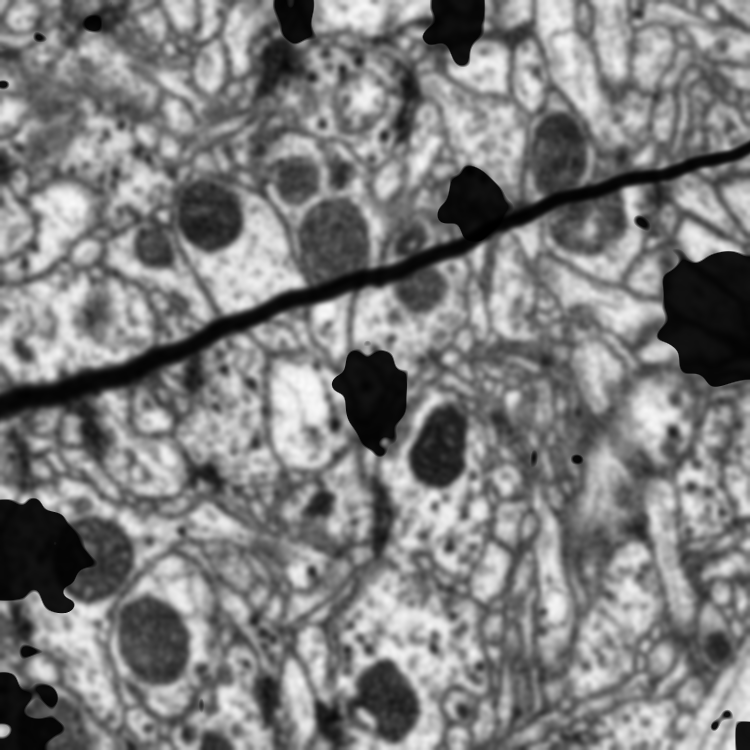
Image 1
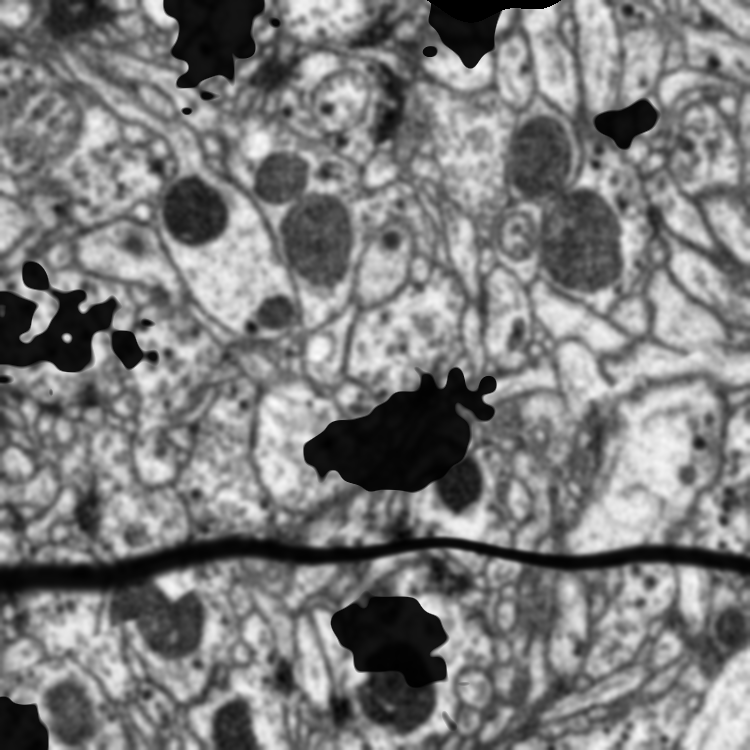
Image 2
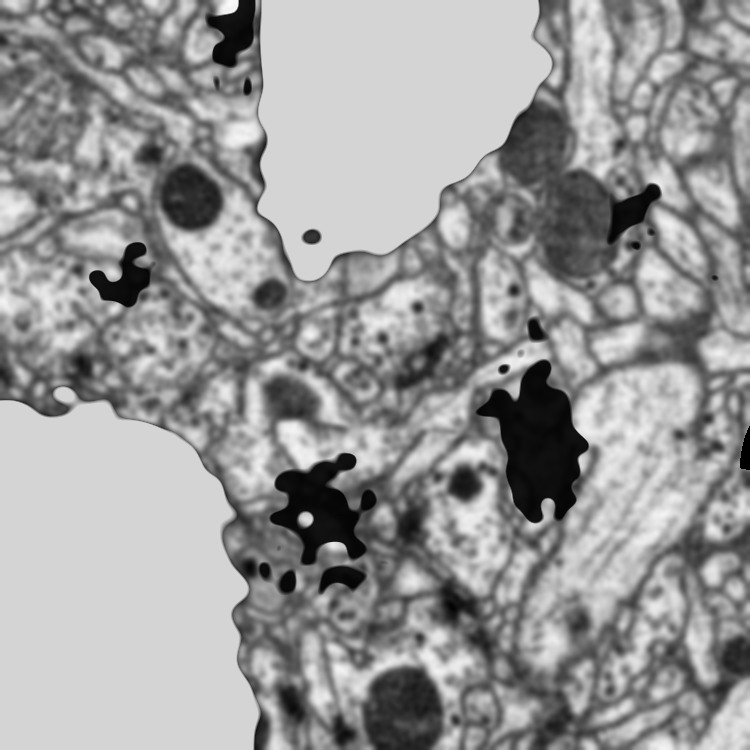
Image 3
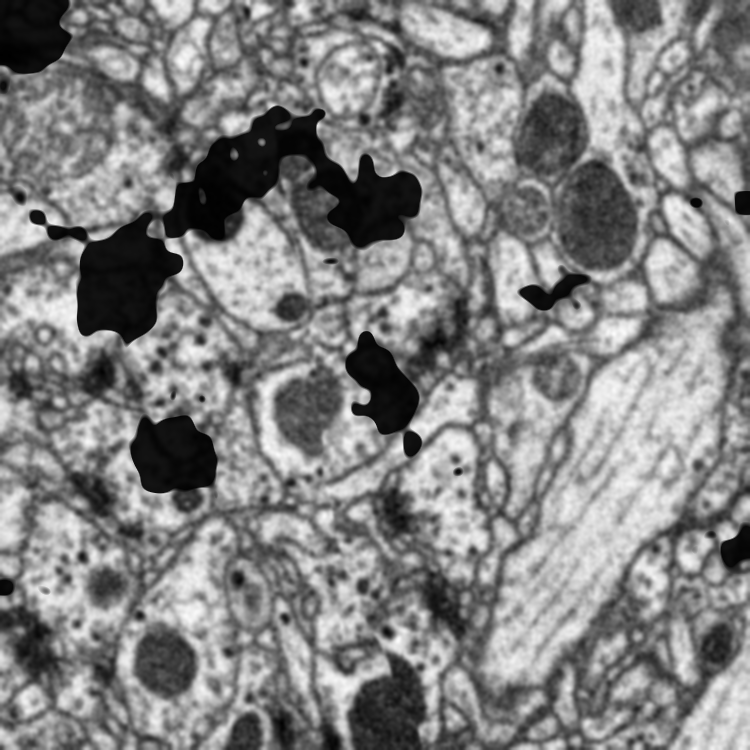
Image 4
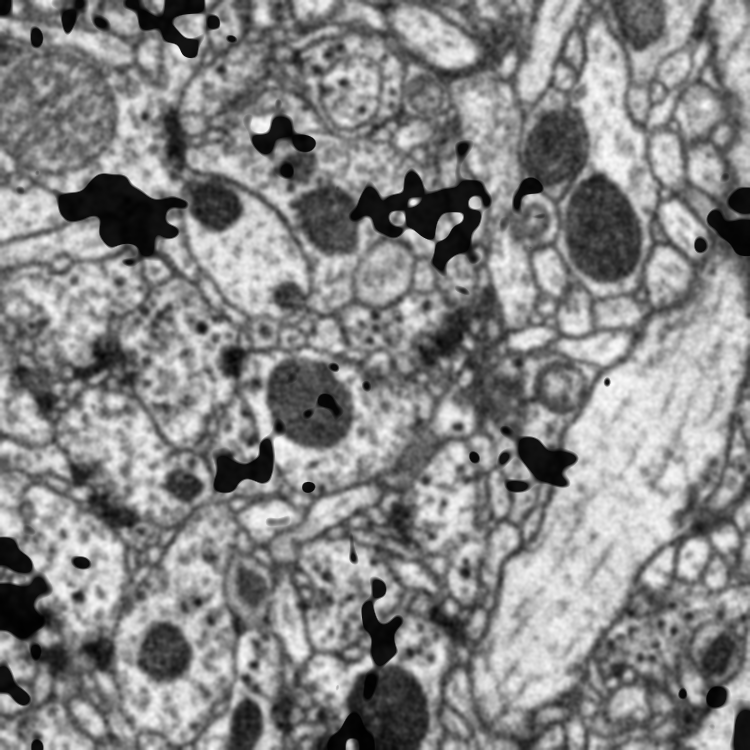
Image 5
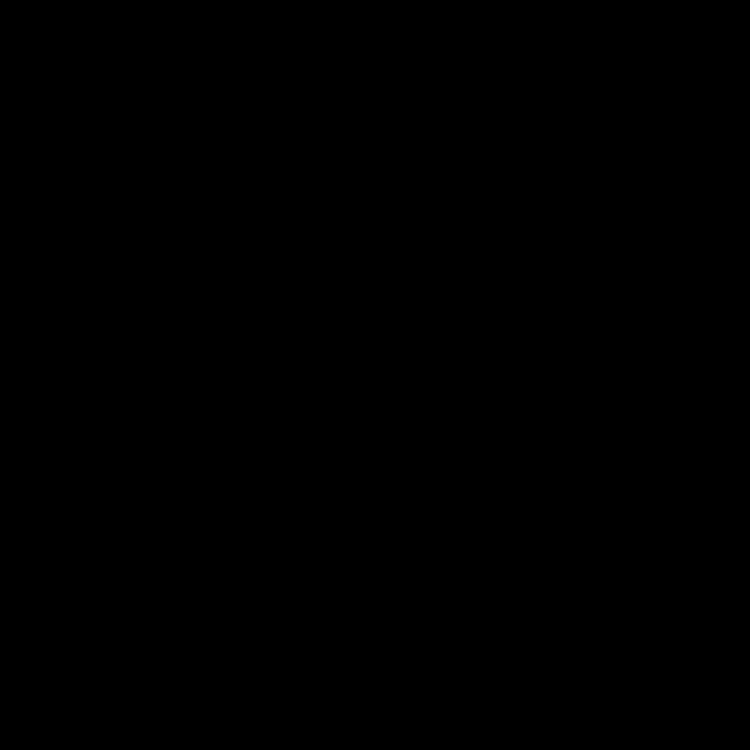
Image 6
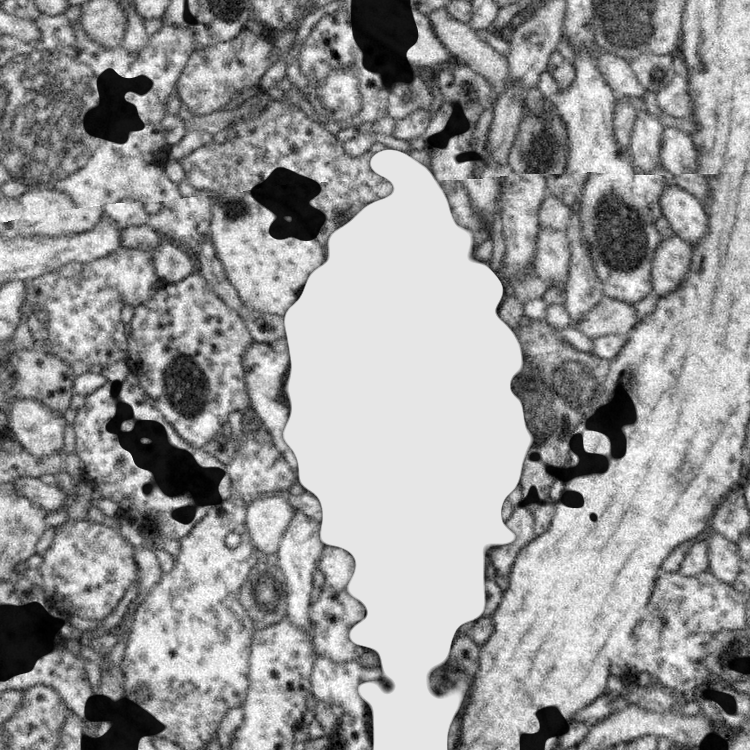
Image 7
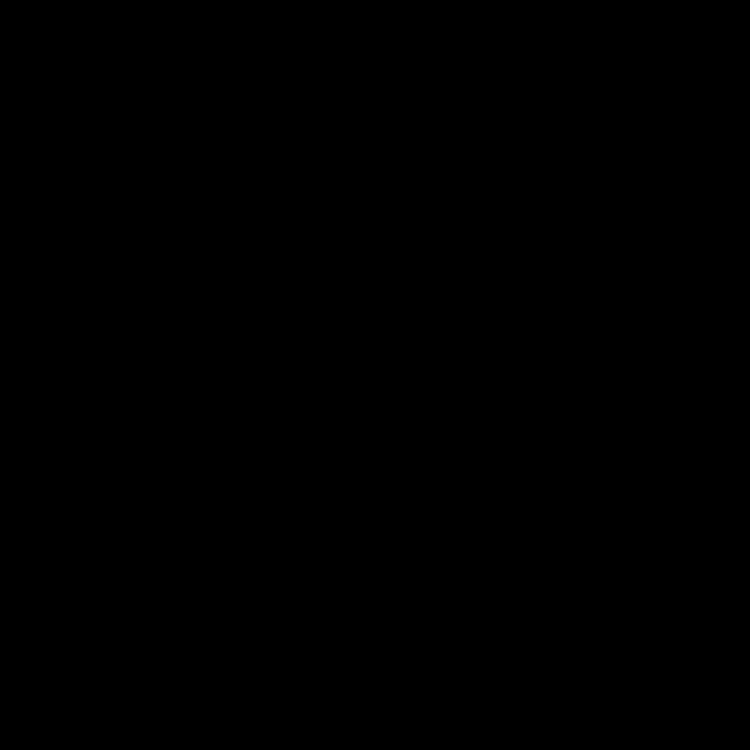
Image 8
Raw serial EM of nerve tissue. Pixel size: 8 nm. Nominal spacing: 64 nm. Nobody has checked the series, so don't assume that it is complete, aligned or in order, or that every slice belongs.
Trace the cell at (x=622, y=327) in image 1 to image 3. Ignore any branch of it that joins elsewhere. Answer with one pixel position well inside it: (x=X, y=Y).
(x=554, y=297)

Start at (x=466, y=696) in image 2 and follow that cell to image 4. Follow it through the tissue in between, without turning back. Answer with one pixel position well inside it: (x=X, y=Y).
(x=459, y=688)

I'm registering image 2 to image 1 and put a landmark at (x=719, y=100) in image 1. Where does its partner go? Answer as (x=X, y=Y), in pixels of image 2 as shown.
(x=704, y=105)

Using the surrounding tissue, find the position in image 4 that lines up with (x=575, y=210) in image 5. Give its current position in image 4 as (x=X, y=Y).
(x=572, y=199)

